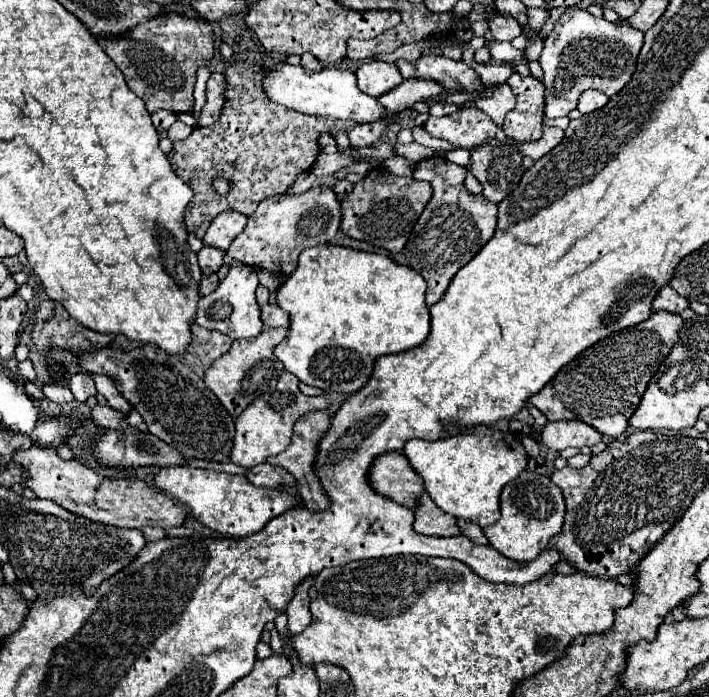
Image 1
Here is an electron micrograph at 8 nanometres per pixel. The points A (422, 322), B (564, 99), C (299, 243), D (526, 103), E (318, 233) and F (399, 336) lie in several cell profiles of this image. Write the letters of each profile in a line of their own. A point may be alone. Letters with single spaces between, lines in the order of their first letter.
A F
B
C E
D

